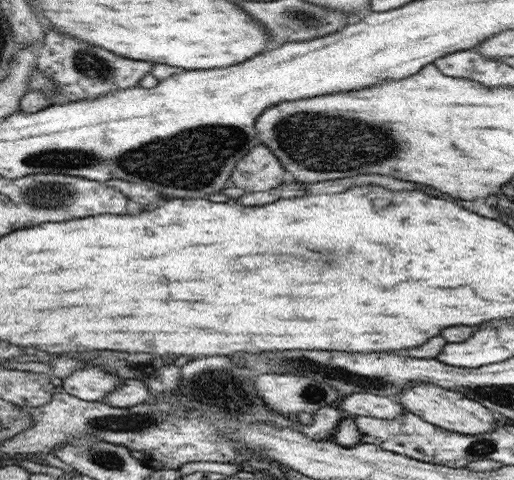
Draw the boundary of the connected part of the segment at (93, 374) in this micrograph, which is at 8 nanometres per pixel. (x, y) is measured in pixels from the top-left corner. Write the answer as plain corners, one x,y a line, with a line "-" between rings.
87,366
85,370
77,370
69,378
62,380
62,387
67,394
87,402
100,401
119,385
121,385
119,378
109,376
93,366

